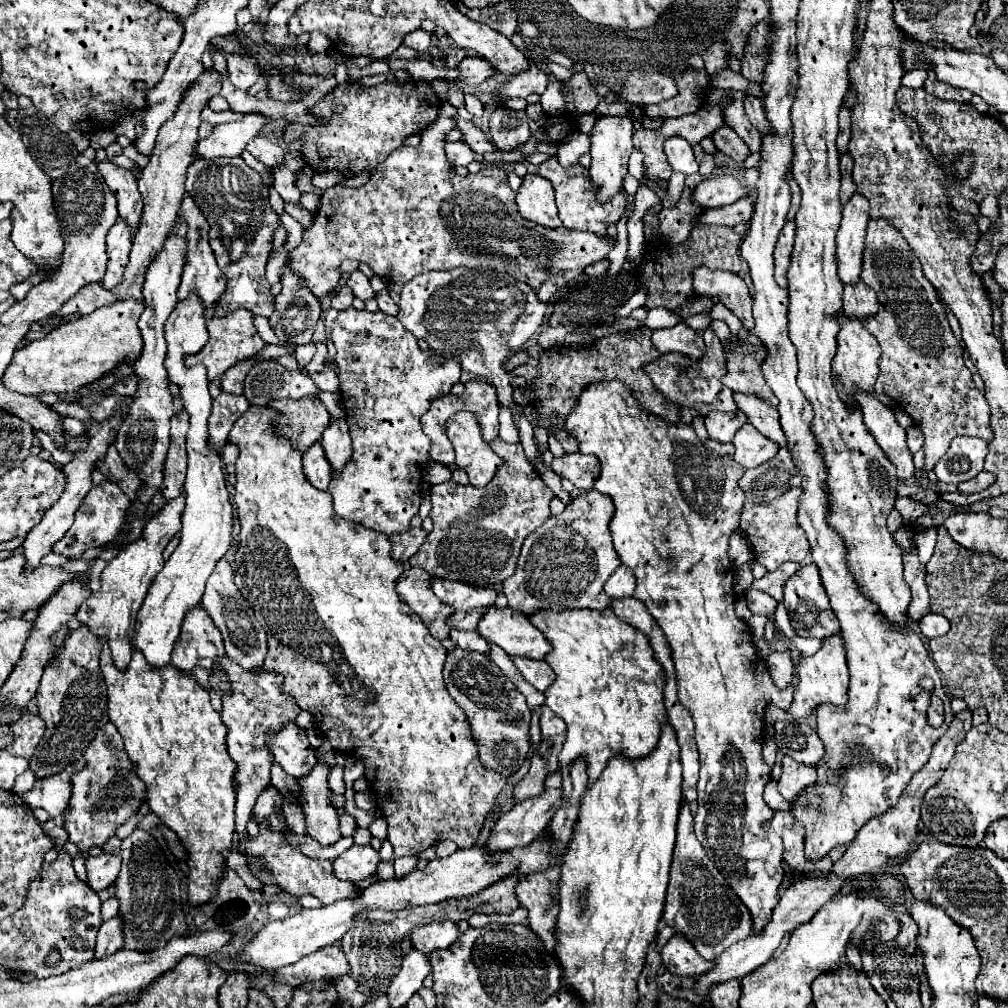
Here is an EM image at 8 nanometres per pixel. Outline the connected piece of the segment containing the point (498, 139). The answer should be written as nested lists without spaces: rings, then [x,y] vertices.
[[[498,107],[490,115],[490,135],[492,135],[492,143],[500,151],[512,151],[520,143],[526,143],[530,137],[526,113]]]

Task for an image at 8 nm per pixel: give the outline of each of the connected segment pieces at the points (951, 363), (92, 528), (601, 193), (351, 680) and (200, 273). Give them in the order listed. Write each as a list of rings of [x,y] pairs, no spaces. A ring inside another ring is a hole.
[[[870,219],[868,235],[866,235],[866,249],[864,249],[864,263],[860,279],[870,285],[878,295],[878,313],[864,317],[862,325],[876,337],[880,343],[882,355],[878,359],[878,379],[874,383],[874,393],[888,395],[894,399],[920,427],[924,433],[924,471],[932,471],[936,461],[944,457],[950,441],[958,435],[974,435],[984,439],[986,443],[992,441],[992,427],[990,427],[990,407],[982,391],[976,389],[972,381],[972,373],[966,369],[962,359],[962,347],[958,345],[946,317],[946,309],[936,297],[934,285],[924,277],[920,269],[920,261],[916,261],[910,245],[888,225],[886,221]]]
[[[104,481],[102,485],[96,485],[90,489],[90,493],[84,497],[82,505],[76,511],[76,519],[72,527],[66,531],[66,535],[54,545],[54,551],[62,553],[68,559],[78,559],[88,547],[102,547],[108,541],[112,541],[126,523],[126,511],[130,507],[128,495],[112,481]]]
[[[600,117],[594,123],[594,129],[590,133],[592,139],[592,165],[590,165],[590,181],[594,185],[594,199],[596,203],[604,205],[612,201],[612,197],[622,193],[622,181],[624,173],[628,169],[628,157],[632,153],[632,119],[630,117]]]
[[[250,405],[248,411],[244,413],[244,417],[240,417],[234,423],[234,427],[228,435],[228,441],[232,445],[236,445],[240,451],[240,455],[236,459],[236,485],[234,485],[236,487],[234,503],[236,503],[236,511],[238,511],[238,519],[240,519],[240,547],[238,547],[236,559],[234,559],[234,583],[236,583],[238,591],[244,595],[244,599],[248,601],[248,605],[252,605],[254,615],[260,621],[260,625],[264,625],[264,629],[266,629],[270,649],[268,649],[266,661],[262,667],[266,671],[274,671],[274,673],[284,675],[282,691],[288,697],[292,697],[300,709],[310,711],[314,715],[316,727],[326,735],[326,739],[330,741],[330,745],[336,751],[342,751],[346,755],[352,753],[364,761],[366,779],[368,779],[370,789],[376,797],[376,807],[382,811],[382,815],[388,821],[388,841],[394,847],[394,859],[404,857],[404,855],[418,856],[424,849],[432,847],[434,843],[438,843],[442,839],[450,839],[458,847],[472,847],[478,839],[478,833],[482,829],[482,823],[484,823],[488,811],[492,809],[496,795],[506,787],[506,777],[502,777],[496,771],[488,771],[480,765],[478,749],[476,749],[476,743],[472,739],[466,715],[456,705],[456,701],[450,697],[450,693],[442,681],[442,667],[444,667],[444,659],[446,659],[446,649],[442,647],[442,643],[438,639],[430,637],[430,633],[428,633],[426,625],[422,625],[420,617],[416,617],[416,613],[396,593],[396,581],[404,569],[400,563],[396,563],[392,559],[390,537],[380,533],[380,531],[366,529],[360,523],[344,521],[334,513],[330,493],[316,489],[306,479],[306,475],[302,473],[302,455],[298,453],[298,449],[292,447],[288,437],[276,433],[276,427],[272,421],[278,417],[280,417],[280,413],[276,409]]]
[[[184,195],[184,201],[182,201],[182,207],[180,207],[180,213],[178,213],[178,219],[182,219],[186,225],[188,225],[188,231],[186,231],[186,243],[188,243],[188,251],[186,251],[186,263],[184,263],[184,271],[182,271],[182,283],[178,287],[178,297],[184,299],[188,297],[190,291],[198,291],[198,295],[202,297],[204,301],[204,307],[210,309],[216,299],[220,297],[220,293],[224,293],[224,285],[226,285],[226,277],[222,275],[222,271],[218,269],[216,265],[216,259],[214,259],[214,253],[208,245],[208,223],[204,221],[204,215],[200,213],[200,209],[196,207],[196,203],[192,201],[192,197]]]

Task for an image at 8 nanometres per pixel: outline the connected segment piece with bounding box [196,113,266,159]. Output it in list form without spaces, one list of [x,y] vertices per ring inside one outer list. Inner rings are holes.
[[[258,113],[246,115],[242,121],[232,121],[216,125],[212,135],[198,139],[196,157],[198,159],[216,159],[216,157],[236,157],[244,151],[246,143],[260,133],[266,119]]]

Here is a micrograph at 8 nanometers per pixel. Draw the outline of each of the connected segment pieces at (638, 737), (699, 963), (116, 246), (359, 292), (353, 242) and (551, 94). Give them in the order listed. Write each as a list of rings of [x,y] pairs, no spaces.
[[[562,609],[562,611],[534,611],[528,615],[530,623],[538,627],[544,637],[552,643],[552,653],[546,655],[546,663],[556,673],[556,681],[544,691],[546,705],[566,721],[568,733],[564,747],[558,755],[560,767],[564,773],[564,795],[570,797],[572,783],[568,781],[568,769],[576,755],[586,755],[588,763],[588,785],[592,785],[604,771],[608,759],[616,753],[628,757],[648,755],[660,737],[660,725],[666,721],[666,709],[662,703],[664,677],[662,669],[654,659],[654,651],[648,643],[648,637],[632,629],[628,623],[620,621],[614,611],[608,609]]]
[[[682,933],[672,935],[670,941],[662,947],[660,955],[664,967],[676,975],[702,975],[712,969],[712,961],[702,959],[694,945]]]
[[[118,217],[114,227],[108,231],[106,245],[108,245],[108,269],[102,279],[102,285],[104,289],[114,289],[122,281],[122,273],[128,263],[130,245],[132,245],[130,225],[124,217]]]
[[[356,269],[356,271],[348,277],[348,287],[354,291],[354,297],[358,297],[358,299],[362,299],[362,301],[374,297],[374,291],[372,291],[372,287],[370,287],[370,279],[368,279],[360,269]]]
[[[438,117],[420,133],[422,141],[418,147],[404,145],[404,149],[396,149],[396,153],[388,155],[384,165],[376,169],[366,185],[358,189],[334,185],[324,191],[322,205],[316,211],[312,227],[304,231],[304,241],[290,255],[292,269],[306,277],[308,287],[318,299],[324,299],[338,285],[340,263],[344,259],[356,259],[368,263],[374,275],[398,287],[404,287],[412,277],[426,271],[448,271],[454,267],[494,269],[530,285],[542,303],[550,303],[550,299],[568,281],[582,275],[588,265],[606,259],[614,249],[616,237],[600,237],[596,233],[564,227],[550,229],[520,217],[514,201],[516,193],[508,187],[508,179],[502,169],[484,167],[476,175],[456,175],[444,155],[444,137],[456,127],[456,121],[452,119],[454,117]]]
[[[550,75],[550,85],[548,85],[548,89],[544,91],[544,95],[542,95],[542,99],[540,99],[540,105],[542,105],[542,109],[544,109],[546,113],[552,113],[552,115],[566,109],[566,107],[564,107],[564,97],[562,97],[562,93],[560,93],[560,81],[558,81],[554,75]]]

